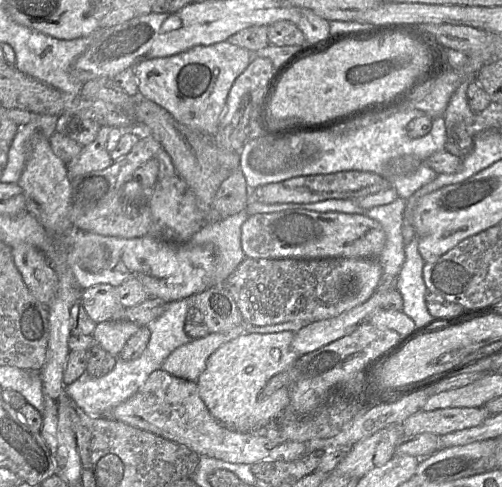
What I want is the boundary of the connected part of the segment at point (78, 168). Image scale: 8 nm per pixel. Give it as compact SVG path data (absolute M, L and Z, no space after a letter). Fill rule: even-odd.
M101 126L95 140L82 147L78 156L65 163L71 179L89 172L103 170L113 163L106 148L111 129L109 126Z

